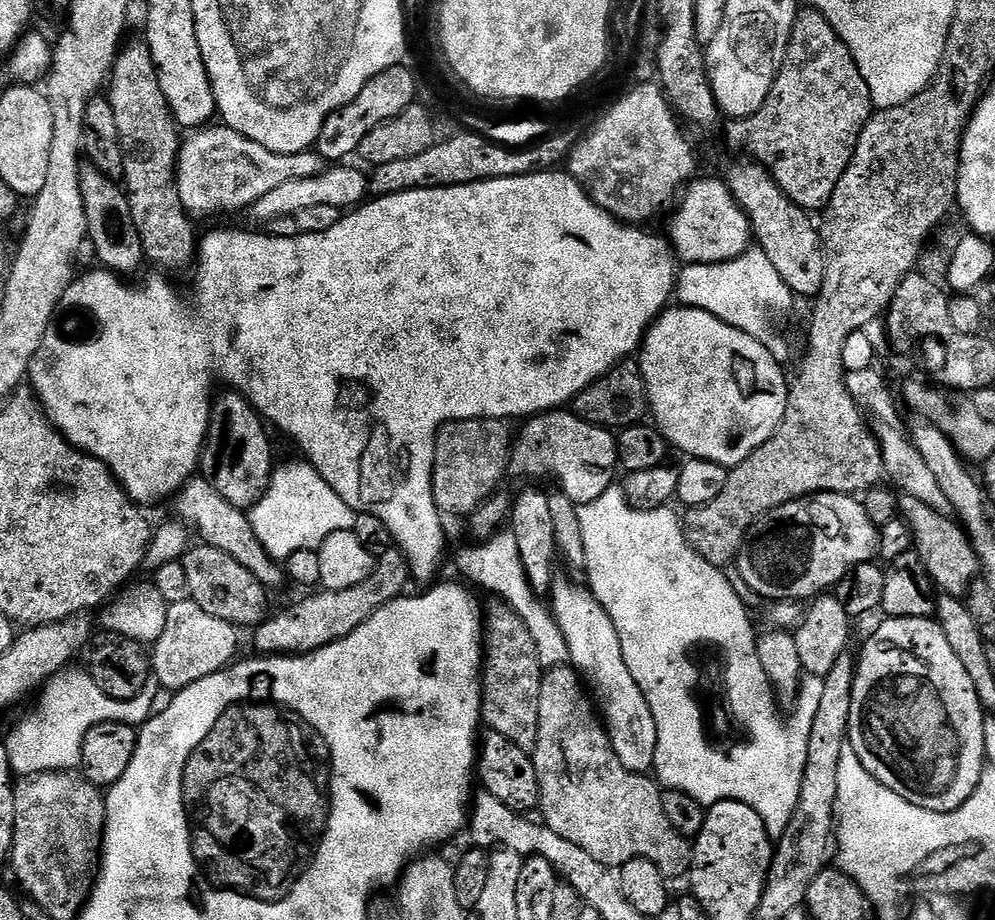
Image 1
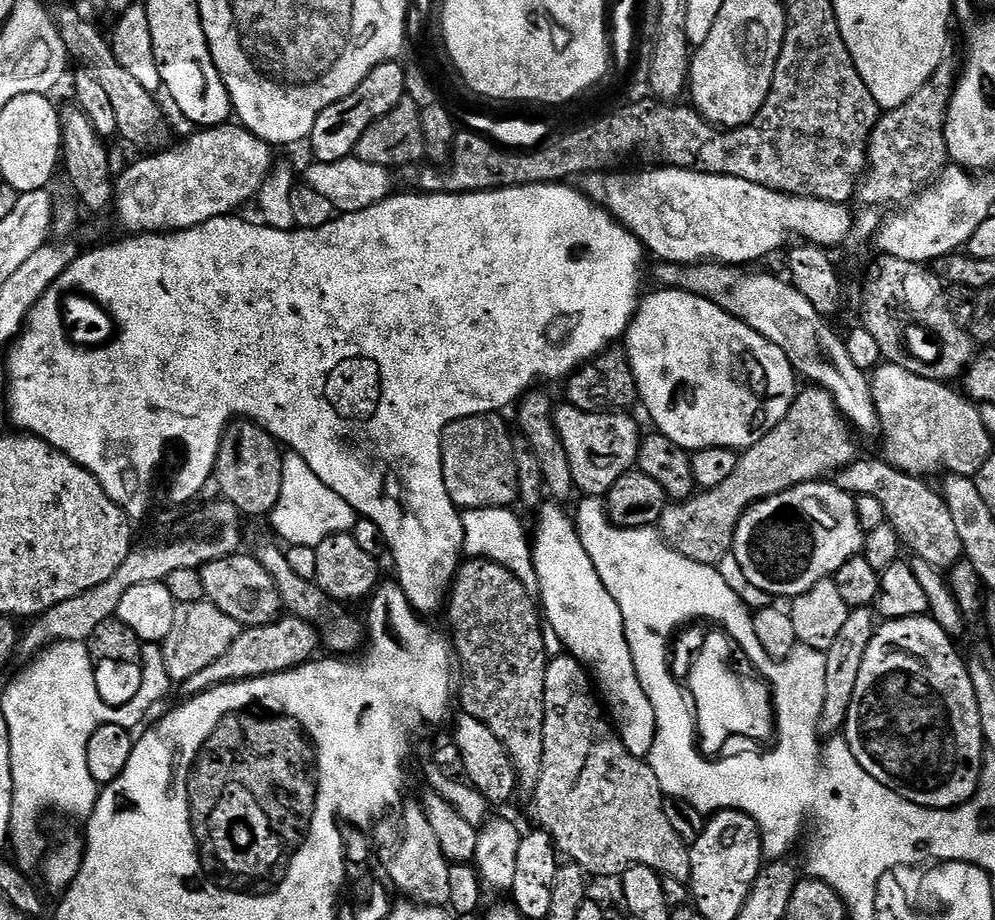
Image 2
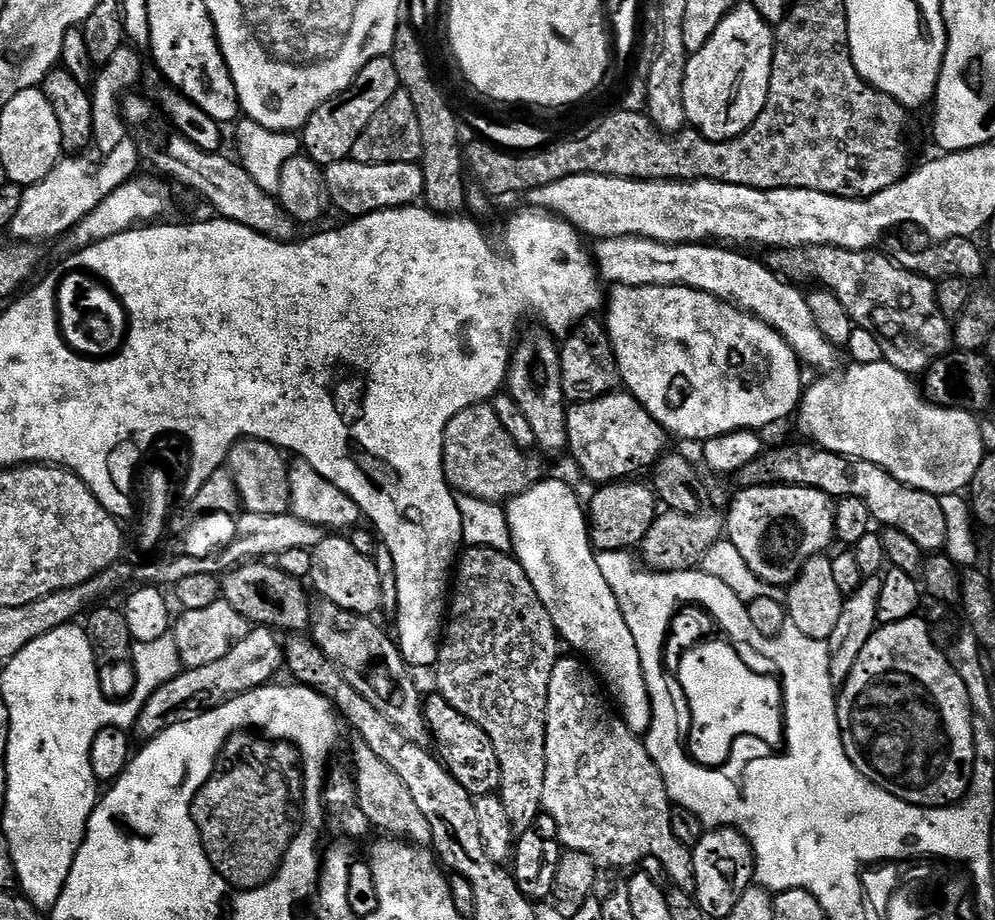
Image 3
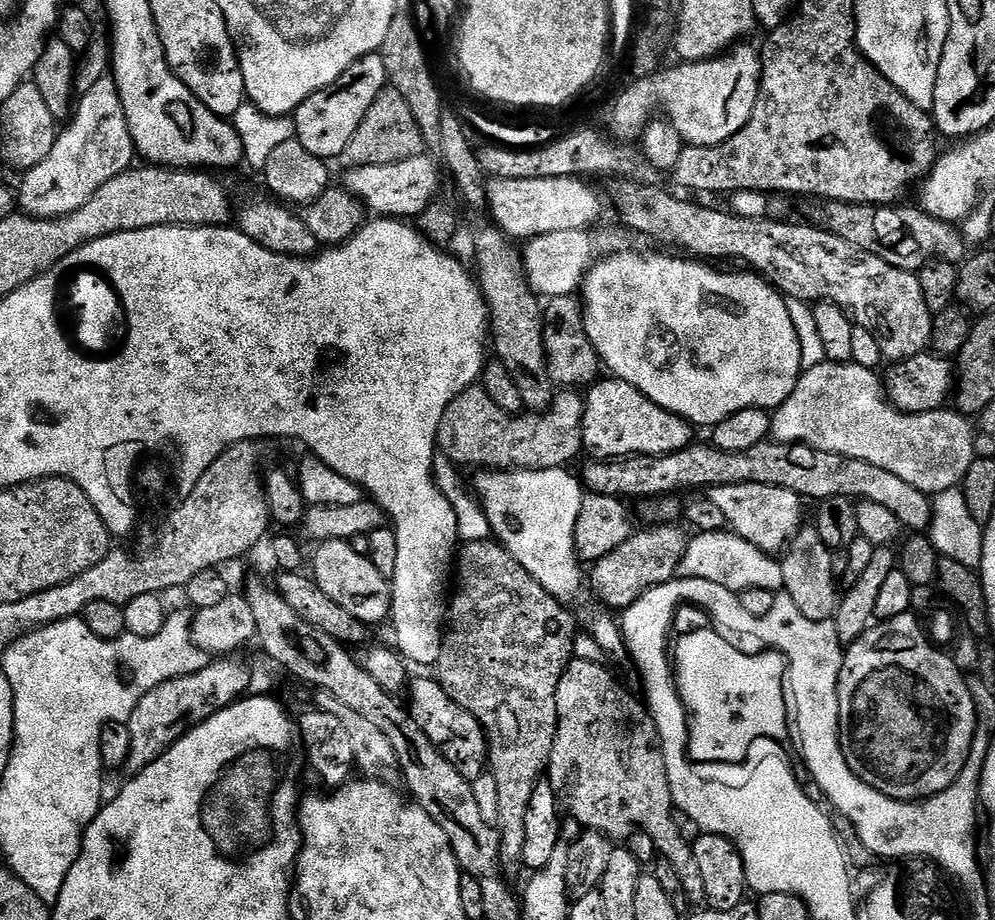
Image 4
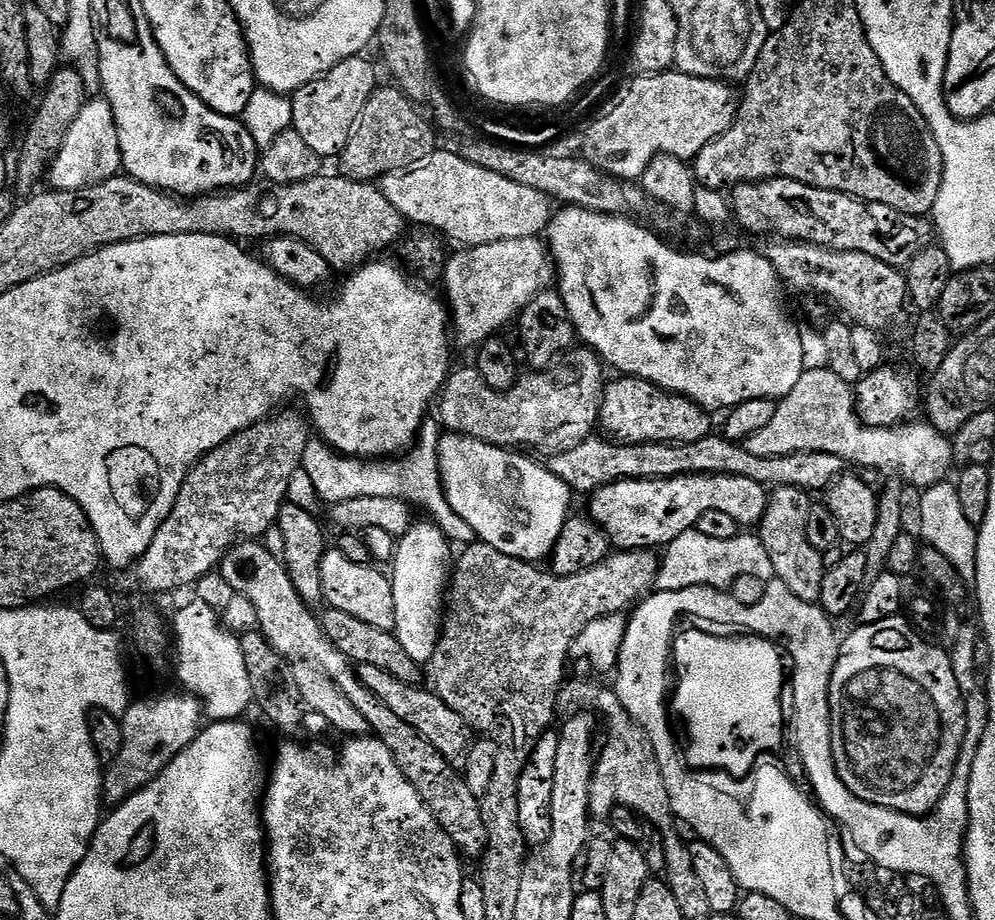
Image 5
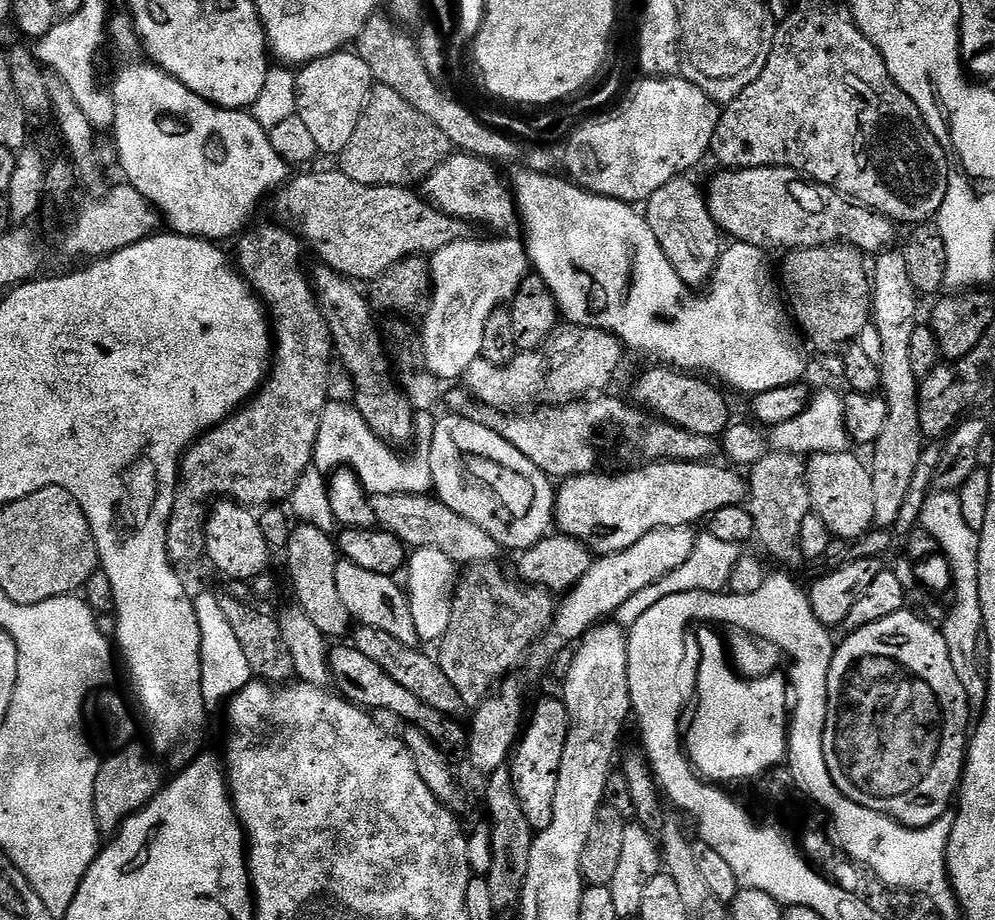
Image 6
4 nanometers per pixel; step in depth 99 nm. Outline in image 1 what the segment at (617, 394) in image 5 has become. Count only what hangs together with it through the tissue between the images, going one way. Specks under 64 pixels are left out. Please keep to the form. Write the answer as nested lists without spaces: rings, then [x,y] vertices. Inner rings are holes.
[[[572,410],[543,412],[541,416],[531,417],[524,426],[525,428],[518,432],[514,440],[510,461],[510,472],[513,477],[529,476],[532,479],[529,481],[540,482],[543,476],[556,475],[556,480],[560,483],[557,484],[559,491],[567,494],[578,506],[602,498],[602,494],[606,494],[606,490],[613,487],[615,480],[612,479],[615,478],[616,472],[618,473],[620,459],[616,436],[609,429],[586,422]]]

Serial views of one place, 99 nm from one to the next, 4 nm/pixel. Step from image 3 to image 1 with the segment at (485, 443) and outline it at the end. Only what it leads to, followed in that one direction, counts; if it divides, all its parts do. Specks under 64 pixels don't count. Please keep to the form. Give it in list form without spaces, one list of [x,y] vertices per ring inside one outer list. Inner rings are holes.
[[[452,420],[440,427],[432,459],[432,489],[441,513],[468,518],[497,495],[496,487],[510,472],[514,432],[508,428],[502,420]]]

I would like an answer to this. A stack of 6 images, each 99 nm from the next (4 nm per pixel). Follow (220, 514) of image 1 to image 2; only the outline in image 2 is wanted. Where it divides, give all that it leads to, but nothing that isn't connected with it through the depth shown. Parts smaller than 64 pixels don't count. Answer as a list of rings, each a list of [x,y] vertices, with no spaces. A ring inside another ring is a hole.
[[[279,543],[260,544],[254,549],[254,555],[260,565],[270,574],[274,586],[280,595],[283,611],[289,616],[297,616],[300,620],[311,624],[320,633],[323,647],[329,648],[332,654],[356,654],[365,647],[366,628],[356,616],[347,612],[347,607],[341,606],[331,596],[326,595],[318,587],[315,580],[301,578],[286,562],[286,551]],[[277,544],[277,545],[276,545]],[[280,547],[280,548],[279,548]],[[360,648],[360,649],[359,649]]]

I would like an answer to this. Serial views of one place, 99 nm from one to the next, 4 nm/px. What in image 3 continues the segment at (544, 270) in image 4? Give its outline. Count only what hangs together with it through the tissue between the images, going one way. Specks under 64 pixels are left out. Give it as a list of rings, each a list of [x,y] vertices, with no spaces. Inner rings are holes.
[[[618,236],[609,240],[597,240],[594,260],[598,271],[612,286],[641,288],[642,286],[686,286],[714,294],[727,304],[734,304],[757,316],[766,326],[770,326],[794,350],[801,365],[817,368],[817,373],[832,374],[837,371],[834,347],[818,330],[814,314],[810,314],[807,295],[795,283],[772,271],[763,259],[743,256],[743,251],[732,246],[721,246],[716,242],[703,244],[663,244],[647,240],[641,236]]]

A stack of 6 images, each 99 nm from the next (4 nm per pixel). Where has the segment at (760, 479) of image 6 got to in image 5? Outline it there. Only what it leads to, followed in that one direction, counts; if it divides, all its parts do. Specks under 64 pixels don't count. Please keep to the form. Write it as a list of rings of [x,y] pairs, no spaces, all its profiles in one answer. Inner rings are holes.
[[[773,487],[764,516],[758,525],[758,535],[765,543],[766,551],[773,562],[775,579],[781,580],[790,590],[790,594],[802,598],[808,604],[819,601],[825,573],[821,552],[814,550],[806,539],[806,514],[810,514],[812,506],[809,493],[803,492],[801,488]]]

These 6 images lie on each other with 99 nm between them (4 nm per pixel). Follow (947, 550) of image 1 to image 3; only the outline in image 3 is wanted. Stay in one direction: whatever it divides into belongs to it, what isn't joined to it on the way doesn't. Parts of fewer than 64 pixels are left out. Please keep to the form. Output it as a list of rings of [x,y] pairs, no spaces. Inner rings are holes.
[[[806,442],[798,448],[780,448],[770,452],[763,458],[755,460],[750,466],[741,469],[738,473],[741,485],[786,484],[797,488],[822,490],[833,498],[862,498],[877,525],[906,534],[906,538],[918,542],[918,546],[926,554],[939,553],[943,549],[947,540],[947,530],[939,496],[898,482],[898,478],[882,470],[882,466],[874,466],[874,462],[834,454],[825,448],[817,448]]]

